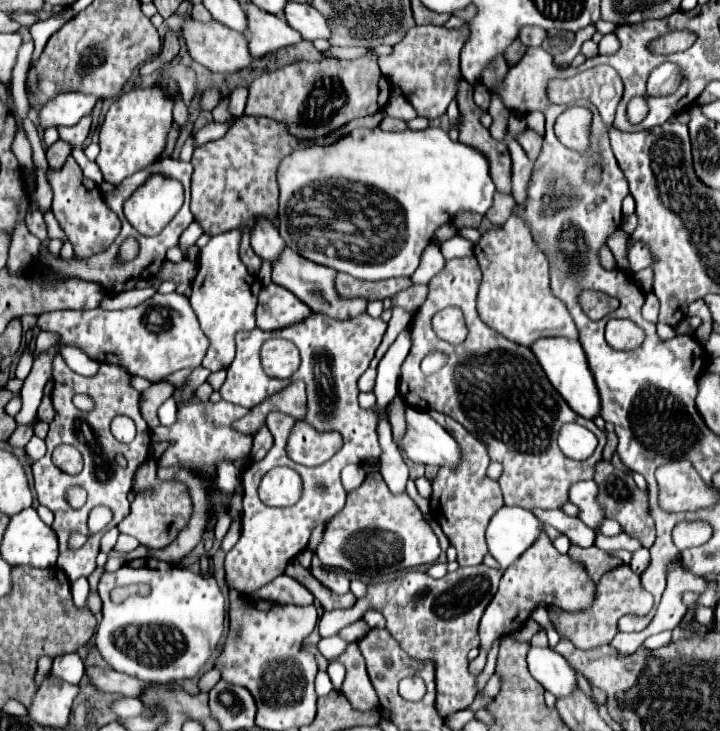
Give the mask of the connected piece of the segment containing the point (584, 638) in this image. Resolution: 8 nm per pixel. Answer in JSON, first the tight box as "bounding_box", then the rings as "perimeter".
{"bounding_box":[549,564,653,650],"perimeter":[[[621,564],[619,568],[613,568],[611,572],[607,572],[603,576],[603,580],[597,584],[597,596],[595,602],[589,610],[585,612],[567,612],[561,610],[557,606],[549,606],[551,610],[551,620],[557,626],[559,634],[565,634],[567,638],[571,638],[573,630],[576,630],[576,647],[589,650],[601,644],[609,644],[615,634],[619,634],[619,618],[625,614],[647,614],[653,608],[653,596],[647,594],[647,590],[643,590],[641,582],[639,582],[639,574],[635,574],[629,564]]]}

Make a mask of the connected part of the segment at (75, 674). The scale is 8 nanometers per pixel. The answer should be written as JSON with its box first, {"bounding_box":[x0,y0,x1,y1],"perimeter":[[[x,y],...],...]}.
{"bounding_box":[51,654,85,684],"perimeter":[[[67,654],[67,656],[57,656],[53,660],[51,672],[53,672],[53,676],[57,676],[63,682],[79,684],[79,680],[83,678],[85,666],[83,666],[83,660],[79,658],[79,654]]]}

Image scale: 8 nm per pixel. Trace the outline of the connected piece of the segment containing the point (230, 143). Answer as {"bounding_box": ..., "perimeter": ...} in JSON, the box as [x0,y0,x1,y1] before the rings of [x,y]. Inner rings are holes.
{"bounding_box":[191,114,305,276],"perimeter":[[[244,114],[235,119],[223,138],[207,142],[193,152],[191,164],[195,172],[191,178],[191,212],[203,226],[205,234],[221,234],[231,228],[243,230],[241,260],[253,276],[261,270],[261,258],[249,244],[251,230],[259,218],[267,218],[277,224],[277,168],[285,156],[303,146],[305,142],[295,140],[283,124],[267,117]]]}

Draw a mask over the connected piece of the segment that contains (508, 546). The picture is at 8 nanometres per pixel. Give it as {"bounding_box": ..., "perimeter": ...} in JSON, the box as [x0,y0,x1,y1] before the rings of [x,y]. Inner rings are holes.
{"bounding_box":[487,506,545,568],"perimeter":[[[503,506],[487,526],[487,546],[501,568],[509,568],[543,532],[545,526],[533,512]]]}

